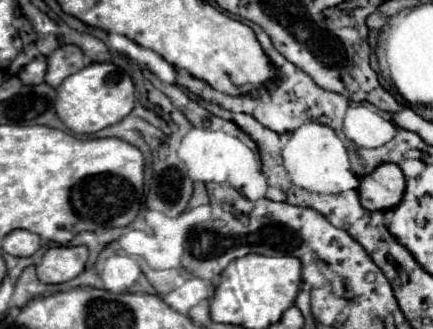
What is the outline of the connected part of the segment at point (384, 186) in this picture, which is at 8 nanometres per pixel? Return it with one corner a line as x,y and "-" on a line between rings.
383,163
359,181
359,201
367,211
389,211
403,201
405,177
399,165

